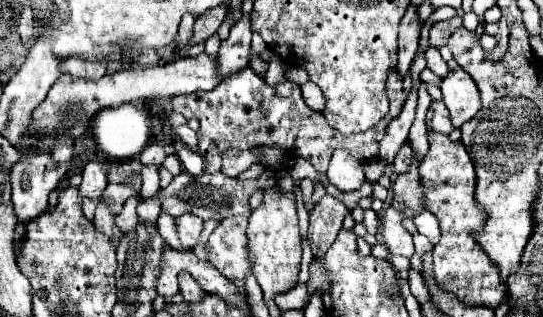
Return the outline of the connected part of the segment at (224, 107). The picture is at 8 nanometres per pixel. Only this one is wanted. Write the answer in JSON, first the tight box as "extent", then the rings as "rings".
{"extent":[172,68,404,173],"rings":[[[244,68],[228,78],[224,78],[214,90],[208,92],[192,92],[186,96],[174,96],[172,98],[172,110],[180,112],[186,118],[200,120],[200,146],[198,152],[204,158],[206,172],[218,172],[220,170],[220,156],[228,148],[258,148],[258,146],[280,146],[288,154],[306,158],[320,173],[326,173],[330,162],[330,156],[336,148],[350,150],[352,156],[356,156],[360,162],[372,160],[378,156],[378,142],[384,136],[384,128],[392,118],[396,118],[404,104],[404,92],[402,92],[402,80],[398,72],[390,74],[388,82],[388,94],[390,94],[390,112],[386,118],[382,118],[374,128],[360,132],[356,136],[344,136],[338,130],[334,132],[330,124],[326,124],[326,118],[320,112],[314,112],[306,106],[300,86],[294,82],[284,82],[276,86],[268,86],[262,76],[254,74],[250,68]]]}

